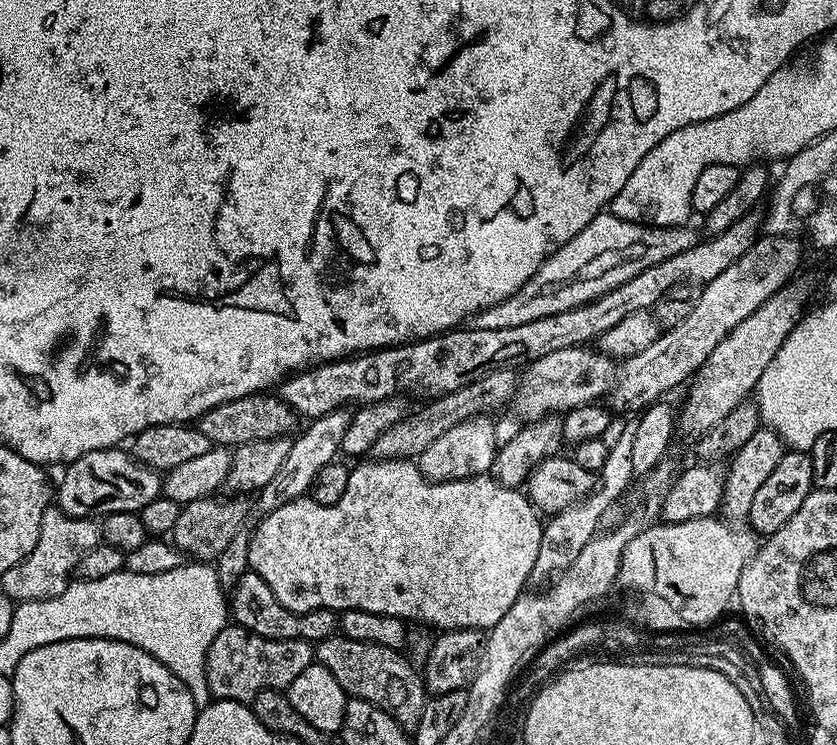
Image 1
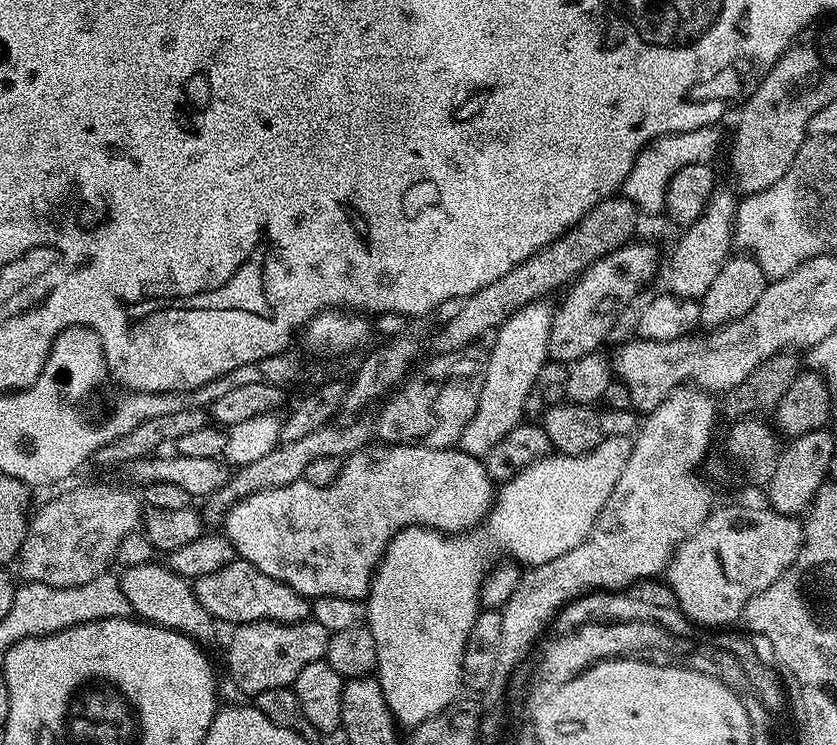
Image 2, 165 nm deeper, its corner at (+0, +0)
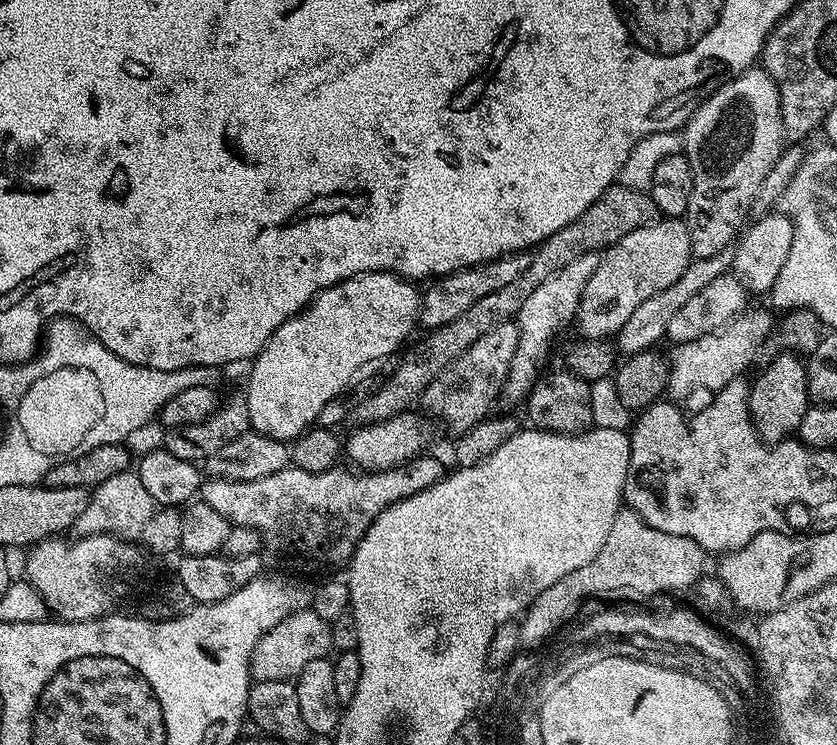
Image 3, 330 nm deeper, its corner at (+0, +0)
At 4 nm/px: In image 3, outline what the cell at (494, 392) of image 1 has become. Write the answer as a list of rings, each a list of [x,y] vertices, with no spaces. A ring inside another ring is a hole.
[[[660,218],[655,224],[626,234],[626,238],[601,255],[598,270],[590,274],[590,282],[586,282],[586,290],[582,290],[575,319],[575,323],[580,324],[579,335],[586,340],[615,337],[620,328],[626,326],[626,318],[634,314],[634,309],[646,302],[646,298],[658,294],[658,290],[674,286],[674,282],[686,274],[686,266],[693,259],[687,219]]]

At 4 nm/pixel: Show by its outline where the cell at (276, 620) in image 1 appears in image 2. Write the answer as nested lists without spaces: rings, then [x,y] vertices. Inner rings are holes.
[[[235,558],[220,570],[200,576],[194,580],[198,602],[209,612],[216,622],[225,620],[228,626],[249,624],[255,620],[273,620],[279,624],[297,624],[312,615],[312,600],[298,594],[286,582],[262,574],[250,562]]]

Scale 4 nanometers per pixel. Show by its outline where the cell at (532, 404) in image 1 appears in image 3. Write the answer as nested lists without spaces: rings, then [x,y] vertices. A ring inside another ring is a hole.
[[[745,310],[726,326],[704,334],[702,338],[694,338],[694,342],[678,344],[671,349],[673,352],[670,355],[666,392],[673,401],[684,402],[680,400],[702,391],[703,388],[708,394],[715,394],[730,382],[741,379],[748,367],[753,367],[758,346],[762,346],[762,342],[774,327],[774,316],[771,316],[771,311],[752,311]]]

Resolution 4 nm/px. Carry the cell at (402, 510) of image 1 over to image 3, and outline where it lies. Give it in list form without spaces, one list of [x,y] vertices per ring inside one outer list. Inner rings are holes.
[[[421,454],[415,460],[409,460],[407,464],[398,468],[385,468],[383,470],[351,470],[352,472],[343,472],[343,467],[337,466],[331,468],[329,472],[307,472],[301,468],[293,468],[291,466],[284,468],[278,474],[270,474],[270,478],[258,478],[250,482],[242,482],[241,480],[218,480],[208,478],[200,485],[198,493],[199,499],[205,500],[212,509],[218,510],[218,514],[222,514],[222,518],[226,518],[229,524],[238,527],[252,527],[261,535],[263,543],[269,548],[272,547],[276,552],[293,552],[296,556],[305,556],[308,560],[317,560],[320,564],[340,564],[347,565],[352,559],[352,555],[356,552],[356,547],[360,545],[360,540],[364,537],[364,532],[372,523],[381,516],[391,506],[397,504],[399,500],[410,498],[414,494],[418,494],[422,490],[426,490],[431,484],[437,482],[445,475],[446,468],[443,468],[438,461],[432,457],[432,454]]]

